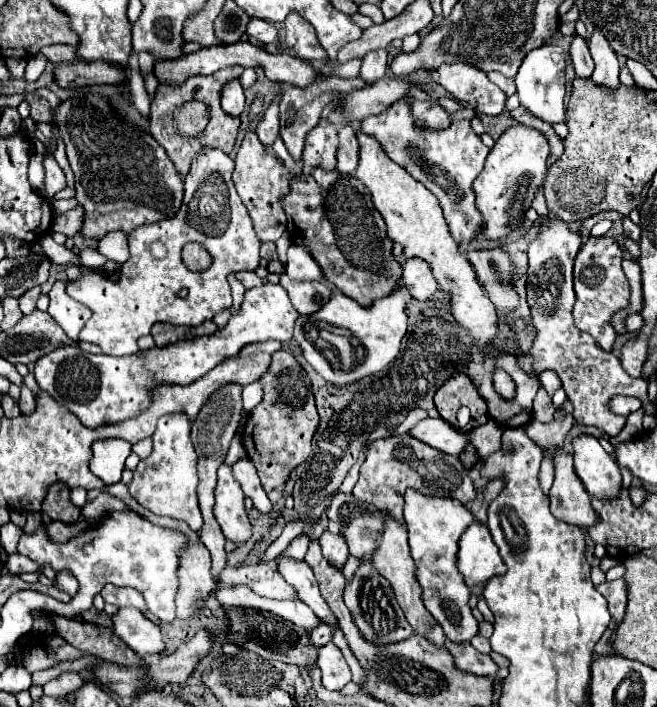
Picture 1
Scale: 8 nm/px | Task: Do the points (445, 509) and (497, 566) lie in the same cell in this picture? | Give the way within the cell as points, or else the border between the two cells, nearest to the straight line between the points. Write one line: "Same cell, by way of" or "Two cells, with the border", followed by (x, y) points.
Two cells, with the border (470, 587), (464, 582), (463, 576), (456, 566), (456, 554), (458, 553), (458, 542), (462, 534), (475, 521)

